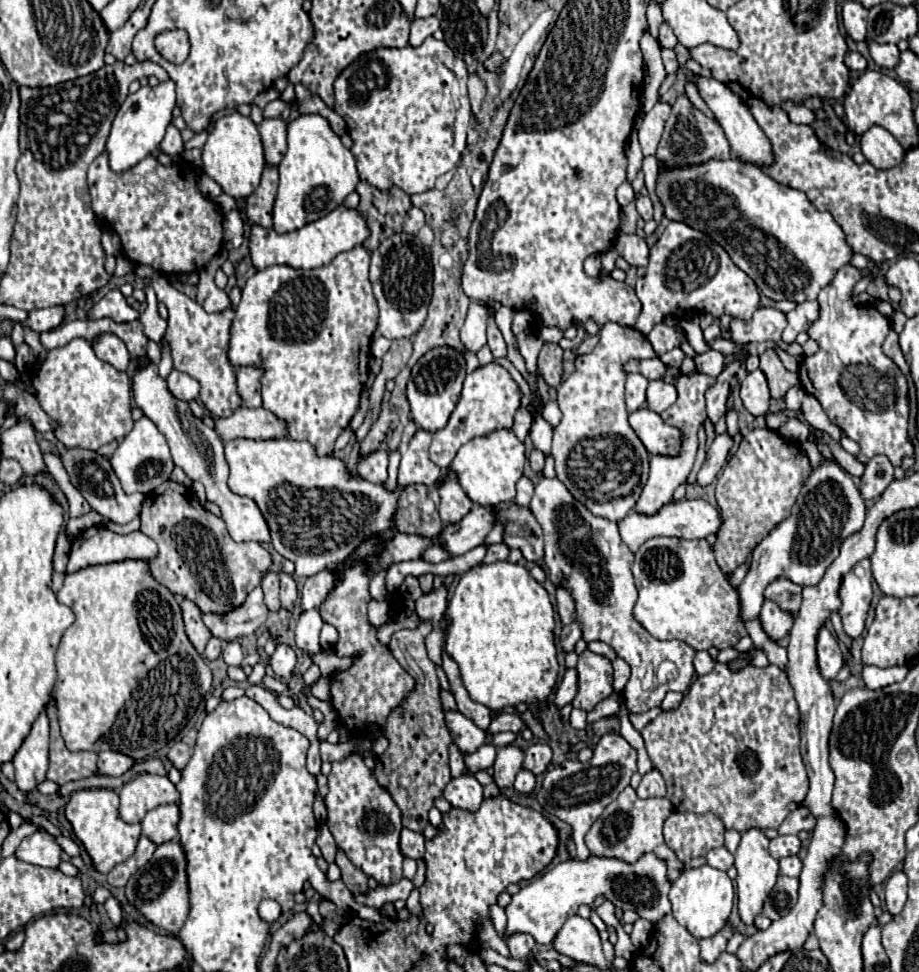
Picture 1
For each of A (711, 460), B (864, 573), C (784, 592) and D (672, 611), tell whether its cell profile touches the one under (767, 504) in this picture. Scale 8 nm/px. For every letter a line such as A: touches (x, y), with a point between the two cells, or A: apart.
A: touches (724, 465)
B: apart
C: apart
D: touches (716, 562)

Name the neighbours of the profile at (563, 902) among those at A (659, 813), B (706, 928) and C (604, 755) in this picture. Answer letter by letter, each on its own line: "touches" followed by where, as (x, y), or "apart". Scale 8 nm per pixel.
A: touches (638, 858)
B: touches (668, 897)
C: touches (583, 859)

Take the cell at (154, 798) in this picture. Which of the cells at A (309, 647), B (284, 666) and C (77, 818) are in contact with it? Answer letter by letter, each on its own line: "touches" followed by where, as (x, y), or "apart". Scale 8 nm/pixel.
A: apart
B: apart
C: touches (120, 813)

